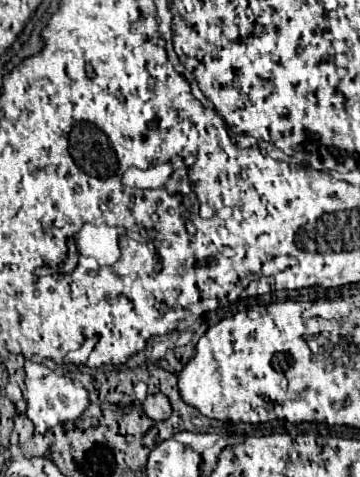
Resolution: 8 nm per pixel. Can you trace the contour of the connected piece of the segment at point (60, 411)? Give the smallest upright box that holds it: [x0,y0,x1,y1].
[25,361,89,425]

